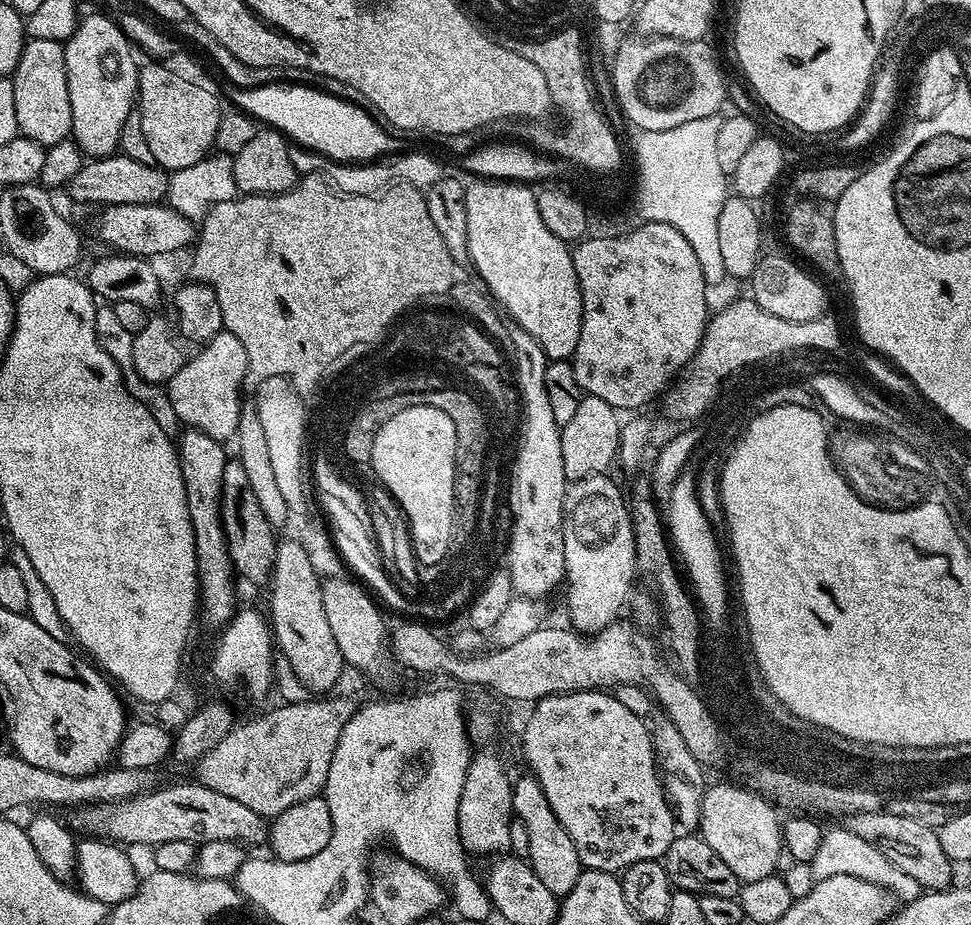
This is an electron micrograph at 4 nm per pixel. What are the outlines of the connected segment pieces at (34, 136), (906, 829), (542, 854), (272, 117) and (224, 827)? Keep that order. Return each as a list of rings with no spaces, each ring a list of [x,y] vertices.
[[[49,38],[29,39],[11,77],[20,135],[42,145],[57,144],[72,135],[70,90],[66,90],[64,44]]]
[[[890,811],[854,813],[847,817],[846,827],[858,838],[862,838],[862,842],[877,848],[879,855],[883,859],[885,856],[902,875],[909,876],[916,884],[921,884],[921,889],[944,890],[953,883],[953,865],[946,850],[942,850],[942,842],[938,842],[935,828],[922,826],[916,819],[902,817]]]
[[[523,775],[515,777],[512,785],[512,810],[515,819],[526,826],[526,838],[530,841],[526,859],[534,874],[538,874],[538,879],[546,885],[546,890],[562,898],[574,890],[582,871],[578,850],[574,850],[574,842],[570,842],[570,834],[566,834],[566,826],[558,822],[558,814],[550,810],[550,802],[546,802],[546,794],[542,794],[542,786],[535,776]]]
[[[226,82],[221,85],[220,92],[227,101],[232,100],[235,103],[233,105],[249,117],[268,123],[265,125],[286,135],[297,145],[309,151],[317,151],[334,162],[372,162],[386,153],[388,156],[399,153],[406,146],[399,135],[392,133],[361,105],[327,95],[311,85],[263,84],[262,87],[242,89]]]
[[[202,783],[192,784],[168,784],[165,788],[153,787],[139,796],[129,796],[126,800],[118,800],[105,804],[85,804],[77,807],[70,819],[70,824],[77,833],[87,834],[92,838],[103,838],[106,841],[115,842],[121,846],[128,844],[148,844],[155,846],[162,842],[190,842],[194,845],[206,842],[222,842],[223,840],[235,840],[245,846],[251,846],[265,839],[265,817],[254,814],[254,810],[242,806],[234,798],[226,798],[226,794],[218,794],[218,790],[210,790]]]

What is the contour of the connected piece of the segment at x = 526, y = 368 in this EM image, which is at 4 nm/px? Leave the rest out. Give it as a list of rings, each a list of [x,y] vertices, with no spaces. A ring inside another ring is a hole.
[[[513,331],[510,345],[520,359],[520,369],[515,369],[514,376],[518,381],[518,391],[522,405],[522,423],[518,428],[518,443],[514,459],[510,465],[510,475],[506,480],[506,503],[512,511],[512,531],[508,535],[506,567],[512,579],[512,591],[520,598],[541,598],[548,596],[556,587],[561,587],[565,579],[563,558],[563,499],[566,498],[569,486],[568,475],[562,466],[562,442],[560,429],[562,425],[554,422],[554,414],[550,411],[550,402],[546,398],[546,382],[544,371],[549,359],[544,355],[542,346],[529,332]]]

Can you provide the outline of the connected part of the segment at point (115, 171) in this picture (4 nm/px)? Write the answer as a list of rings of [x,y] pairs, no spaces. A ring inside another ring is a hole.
[[[123,154],[98,156],[89,159],[74,174],[74,178],[66,185],[69,192],[80,204],[158,204],[168,196],[169,173],[156,164],[147,165],[136,162]]]

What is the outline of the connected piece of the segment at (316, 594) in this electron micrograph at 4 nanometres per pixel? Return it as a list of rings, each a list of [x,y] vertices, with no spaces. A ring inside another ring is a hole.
[[[288,538],[276,545],[276,561],[270,581],[272,588],[272,618],[270,629],[275,647],[284,655],[292,672],[312,694],[328,694],[346,671],[342,651],[334,640],[329,619],[322,604],[322,590],[310,554],[296,539]],[[329,691],[329,692],[328,692]]]

